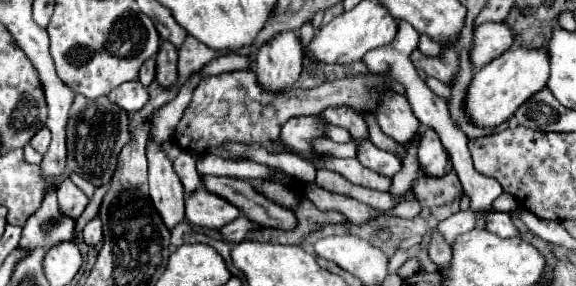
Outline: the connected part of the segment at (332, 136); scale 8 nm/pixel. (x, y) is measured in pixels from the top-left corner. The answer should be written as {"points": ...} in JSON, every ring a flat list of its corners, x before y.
{"points":[[326,123,324,127,326,127,326,131,324,131,324,133,328,133,328,139,330,139,330,141,336,141,336,143,346,143,346,141,352,141,352,135,350,135,346,129,334,127,334,125,330,125,330,123]]}

